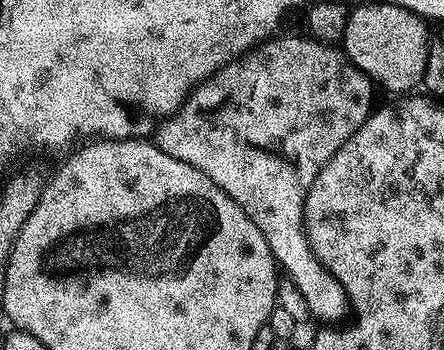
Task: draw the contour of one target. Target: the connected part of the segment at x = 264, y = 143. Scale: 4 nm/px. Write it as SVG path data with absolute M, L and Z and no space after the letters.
M304 36L305 38L279 37L257 44L248 52L240 54L236 60L228 62L227 65L221 66L215 73L209 74L204 81L196 85L185 97L183 104L171 116L165 117L159 122L154 133L154 143L166 155L170 155L182 163L190 163L190 167L202 171L202 175L206 175L206 179L210 179L226 195L230 195L230 199L234 199L234 203L238 203L238 207L242 207L242 211L246 211L246 215L255 223L258 231L262 231L262 235L270 247L272 256L276 258L279 268L283 272L284 269L288 272L286 273L287 280L295 284L298 291L301 292L309 314L312 317L316 316L320 321L324 321L320 323L325 326L332 327L338 323L335 321L340 321L347 315L350 302L342 283L338 283L336 276L329 273L321 265L315 253L312 252L310 238L304 227L304 199L310 191L314 179L322 171L324 164L360 130L369 113L373 112L372 89L374 90L374 82L354 62L348 60L335 44L309 39L307 36Z

